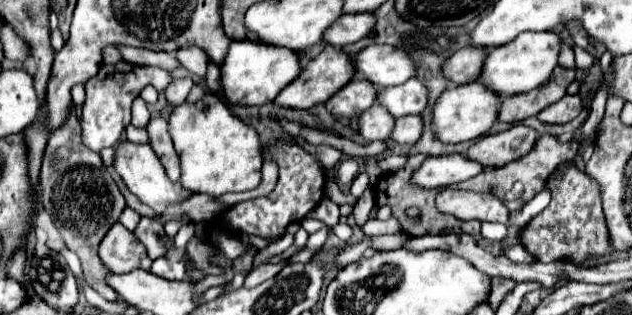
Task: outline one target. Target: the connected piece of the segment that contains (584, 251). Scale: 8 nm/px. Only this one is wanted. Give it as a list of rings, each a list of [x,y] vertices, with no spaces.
[[[562,164],[558,168],[562,178],[550,184],[552,202],[550,206],[534,216],[520,232],[522,246],[540,262],[554,262],[558,258],[572,258],[576,262],[588,256],[604,256],[610,252],[608,230],[604,224],[602,202],[598,194],[598,184],[576,166]]]

